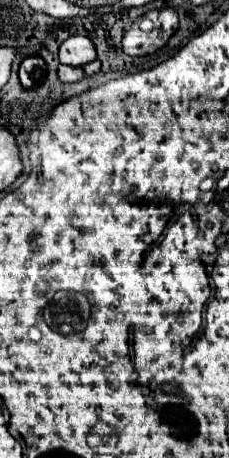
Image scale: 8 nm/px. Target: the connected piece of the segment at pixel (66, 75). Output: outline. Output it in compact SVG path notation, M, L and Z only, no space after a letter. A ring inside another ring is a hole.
M59 66L59 80L61 82L77 82L85 78L83 68L73 68L73 66Z

